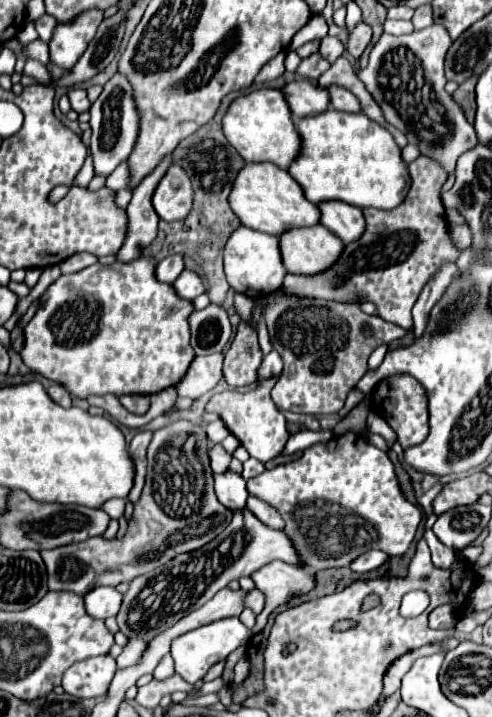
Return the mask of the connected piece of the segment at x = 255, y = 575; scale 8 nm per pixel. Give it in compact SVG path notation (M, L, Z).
M282 560L268 562L266 566L252 572L250 578L254 580L256 588L266 596L266 608L256 618L256 626L252 628L254 634L258 634L266 626L266 618L276 606L286 604L292 596L310 592L310 586L314 586L314 574L310 570L290 566Z

